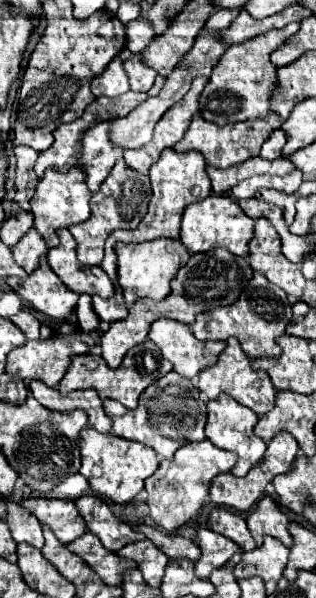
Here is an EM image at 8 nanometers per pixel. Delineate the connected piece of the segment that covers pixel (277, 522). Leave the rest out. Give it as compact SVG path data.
M263 496L247 518L247 528L253 540L257 542L257 546L261 546L263 536L269 534L281 540L289 548L293 538L291 534L287 534L287 526L289 526L289 518L283 514L281 506L271 496Z

